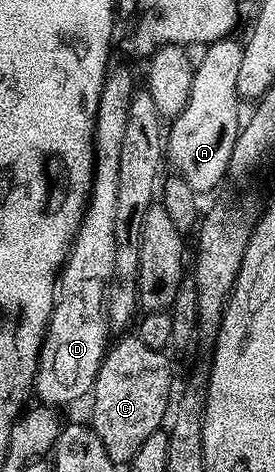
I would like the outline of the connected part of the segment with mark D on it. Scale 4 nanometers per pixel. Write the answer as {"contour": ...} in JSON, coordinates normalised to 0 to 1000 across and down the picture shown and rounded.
{"contour":[[[447,138],[422,146],[415,140],[375,169],[345,246],[345,360],[331,373],[331,405],[316,411],[316,441],[302,447],[273,508],[244,530],[244,551],[215,572],[200,648],[185,653],[171,706],[142,737],[120,833],[131,843],[145,841],[138,847],[160,860],[225,862],[295,847],[302,839],[313,843],[345,822],[353,786],[375,767],[375,750],[396,737],[389,606],[418,578],[425,369],[440,301],[455,267],[469,261],[469,218],[495,186],[487,159]]]}

